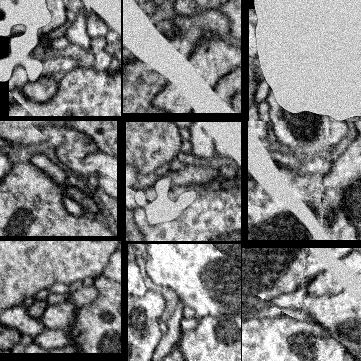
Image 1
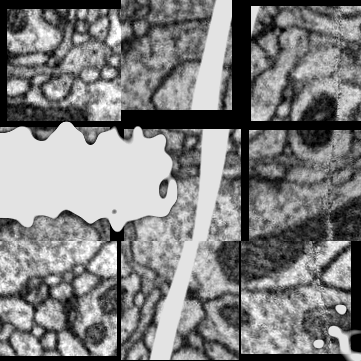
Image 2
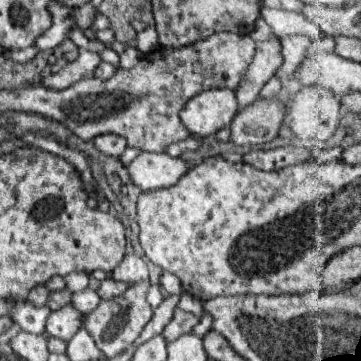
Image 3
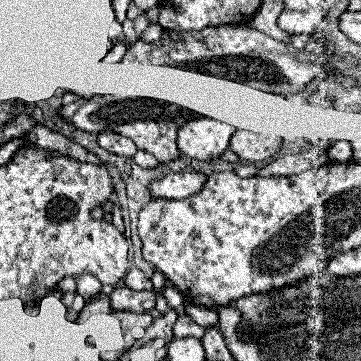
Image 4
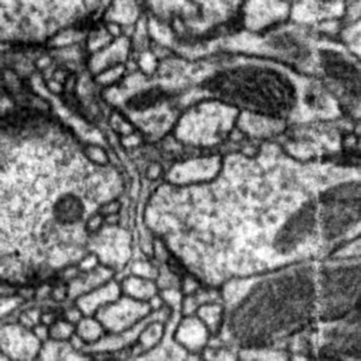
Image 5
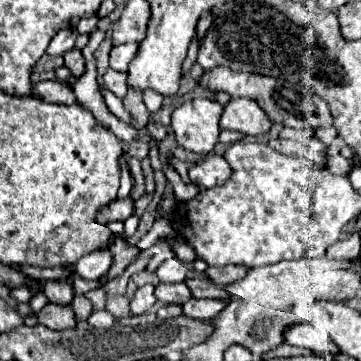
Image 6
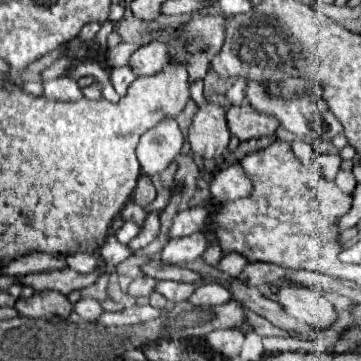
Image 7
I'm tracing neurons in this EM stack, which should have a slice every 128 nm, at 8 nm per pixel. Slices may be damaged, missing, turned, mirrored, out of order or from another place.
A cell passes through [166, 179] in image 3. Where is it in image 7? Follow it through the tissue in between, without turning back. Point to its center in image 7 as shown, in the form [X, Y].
[231, 184]

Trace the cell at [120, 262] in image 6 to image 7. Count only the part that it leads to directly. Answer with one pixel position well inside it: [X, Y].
[148, 233]

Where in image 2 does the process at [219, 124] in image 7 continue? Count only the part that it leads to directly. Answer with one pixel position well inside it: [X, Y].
[179, 95]

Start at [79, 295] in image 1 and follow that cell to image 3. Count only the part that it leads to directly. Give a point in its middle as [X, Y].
[109, 289]

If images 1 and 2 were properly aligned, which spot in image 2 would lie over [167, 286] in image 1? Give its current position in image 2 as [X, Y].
[147, 268]

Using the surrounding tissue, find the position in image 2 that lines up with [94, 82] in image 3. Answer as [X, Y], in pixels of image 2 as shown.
[89, 89]

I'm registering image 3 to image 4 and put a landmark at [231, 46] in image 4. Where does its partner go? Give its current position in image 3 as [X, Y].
[229, 58]

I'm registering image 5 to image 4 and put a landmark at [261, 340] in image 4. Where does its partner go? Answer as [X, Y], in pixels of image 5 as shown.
[263, 327]

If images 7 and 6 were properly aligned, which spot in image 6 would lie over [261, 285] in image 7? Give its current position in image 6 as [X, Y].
[252, 280]

